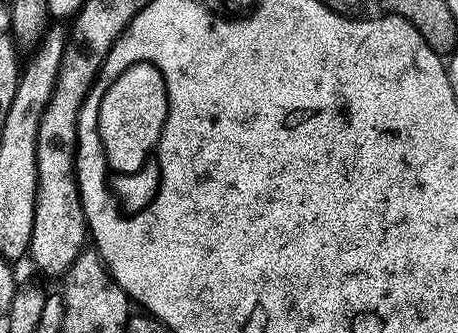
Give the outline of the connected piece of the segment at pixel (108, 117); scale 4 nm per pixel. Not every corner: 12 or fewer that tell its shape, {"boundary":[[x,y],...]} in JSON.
{"boundary":[[136,63],[97,110],[104,162],[138,172],[169,112],[157,66]]}

